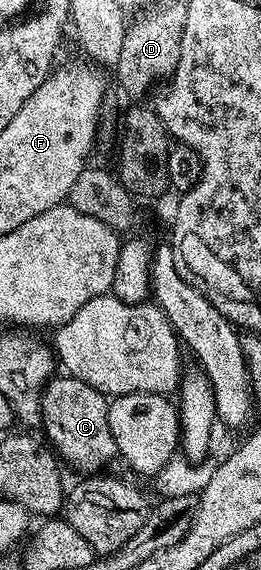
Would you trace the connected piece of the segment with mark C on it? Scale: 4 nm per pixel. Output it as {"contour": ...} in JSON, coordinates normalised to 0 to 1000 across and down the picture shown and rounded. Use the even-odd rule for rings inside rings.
{"contour":[[[241,654],[184,665],[157,695],[157,744],[165,742],[169,753],[180,754],[176,775],[253,818],[261,812],[287,826],[379,830],[406,812],[444,811],[456,789],[433,774],[433,758],[418,753],[414,705],[414,695],[356,682],[356,675],[326,675],[326,668],[295,668],[264,656]]]}

